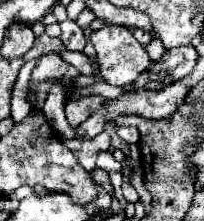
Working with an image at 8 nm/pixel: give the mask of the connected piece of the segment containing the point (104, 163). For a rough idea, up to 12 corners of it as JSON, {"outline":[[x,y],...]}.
{"outline":[[109,151],[99,153],[96,166],[107,172],[121,171],[121,162]]}

